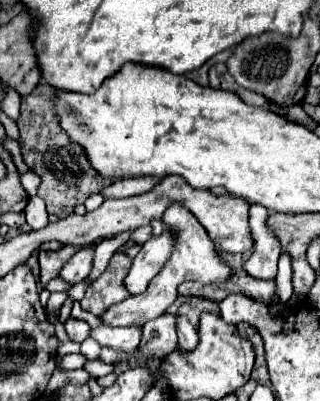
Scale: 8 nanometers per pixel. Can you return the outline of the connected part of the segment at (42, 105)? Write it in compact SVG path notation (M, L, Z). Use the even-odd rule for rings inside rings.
M40 82L30 96L22 98L20 118L16 120L20 130L18 144L20 144L26 166L42 178L38 186L38 196L46 202L48 214L66 218L66 216L72 216L74 208L84 204L84 200L90 194L100 192L104 186L110 186L114 180L102 178L94 168L90 168L90 160L86 158L86 152L82 150L82 146L72 142L68 134L60 128L52 100L54 100L52 88L46 82Z

